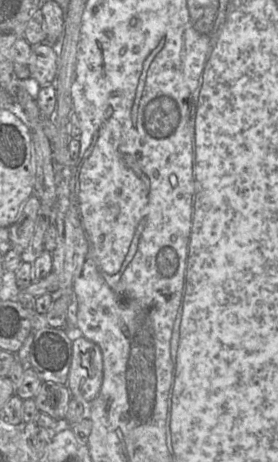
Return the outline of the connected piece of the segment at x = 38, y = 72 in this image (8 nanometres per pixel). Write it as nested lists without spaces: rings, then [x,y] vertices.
[[[49,43],[32,46],[30,59],[30,78],[39,86],[55,84],[57,75],[57,53],[55,47]]]

